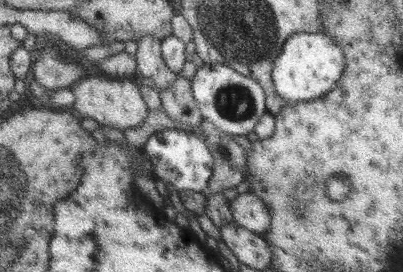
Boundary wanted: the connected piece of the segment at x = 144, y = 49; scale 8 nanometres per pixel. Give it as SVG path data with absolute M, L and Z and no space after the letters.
M144 37L137 41L137 53L135 53L137 76L152 79L155 89L169 89L177 74L171 71L163 56L161 56L161 43L154 37Z

